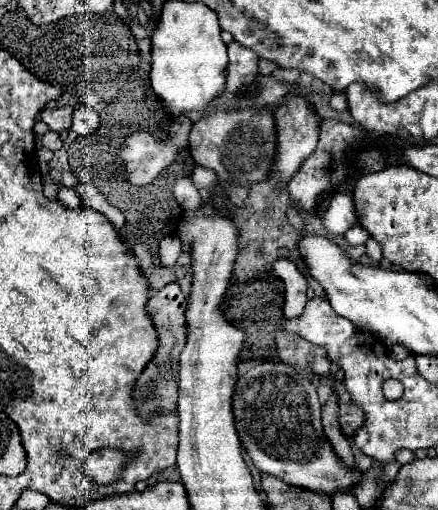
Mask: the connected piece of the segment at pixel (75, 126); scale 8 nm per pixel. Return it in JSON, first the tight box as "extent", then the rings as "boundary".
{"extent":[71,107,99,135],"boundary":[[[79,107],[73,115],[73,123],[71,123],[71,129],[77,133],[77,135],[89,135],[93,133],[95,129],[99,127],[99,115],[95,113],[93,107]]]}

